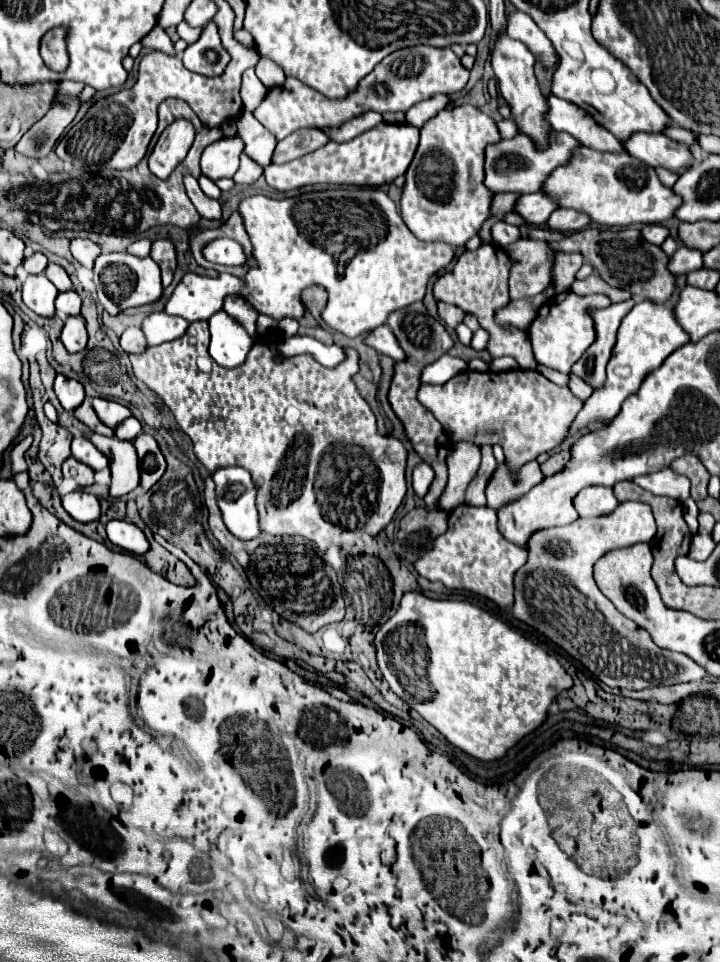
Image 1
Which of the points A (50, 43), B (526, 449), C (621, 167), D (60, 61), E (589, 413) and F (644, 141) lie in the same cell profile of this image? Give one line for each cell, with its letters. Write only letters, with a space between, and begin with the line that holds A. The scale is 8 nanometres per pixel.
A D
B
C
E
F

